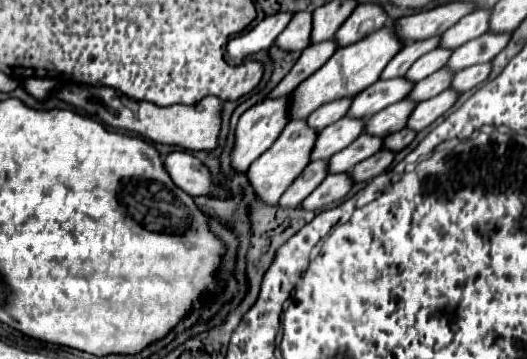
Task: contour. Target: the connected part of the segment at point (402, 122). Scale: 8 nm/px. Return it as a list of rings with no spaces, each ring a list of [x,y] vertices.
[[[402,99],[386,109],[382,109],[380,113],[372,115],[368,121],[366,121],[366,133],[370,135],[380,135],[380,137],[386,137],[394,131],[400,131],[406,127],[408,123],[408,117],[412,115],[414,107],[418,103],[412,103],[410,99]]]

